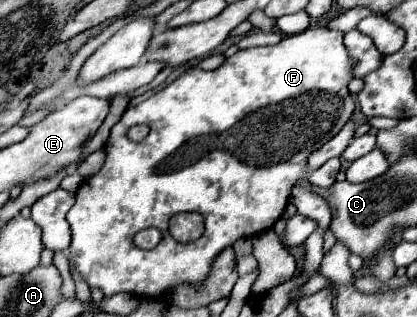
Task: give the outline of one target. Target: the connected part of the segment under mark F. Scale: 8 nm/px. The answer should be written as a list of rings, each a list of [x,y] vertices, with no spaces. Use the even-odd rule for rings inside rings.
[[[317,27],[317,29],[307,29],[303,33],[297,33],[297,35],[283,37],[273,47],[253,47],[253,49],[237,51],[235,55],[227,57],[223,61],[223,65],[217,67],[215,71],[201,71],[201,69],[185,71],[173,83],[169,83],[167,87],[153,93],[149,99],[137,103],[135,107],[133,105],[127,107],[127,111],[123,113],[119,123],[111,129],[109,141],[105,145],[105,153],[107,153],[105,165],[101,167],[99,173],[95,173],[91,179],[85,179],[81,183],[79,191],[75,193],[75,205],[67,213],[67,221],[69,221],[71,231],[73,231],[73,241],[71,241],[71,247],[69,247],[69,255],[71,255],[71,261],[77,265],[77,271],[89,283],[89,287],[99,287],[105,295],[131,293],[131,295],[137,295],[137,297],[157,297],[157,295],[167,293],[169,289],[173,289],[175,285],[181,285],[181,283],[197,285],[209,275],[211,263],[213,263],[215,255],[219,255],[219,251],[223,251],[225,247],[231,247],[241,237],[253,237],[253,235],[273,227],[273,223],[283,215],[283,209],[285,209],[285,205],[289,201],[289,195],[291,195],[291,187],[299,179],[305,179],[305,175],[307,175],[307,157],[315,149],[325,145],[331,137],[335,137],[341,131],[341,127],[353,115],[355,103],[353,103],[351,93],[347,91],[347,83],[353,79],[351,69],[353,69],[353,61],[347,55],[347,49],[343,45],[343,33],[331,31],[331,29],[325,29],[325,27]],[[139,123],[149,125],[151,131],[141,143],[133,143],[133,141],[127,139],[125,133],[127,133],[129,127],[139,125]],[[187,211],[195,211],[195,213],[201,213],[205,217],[205,233],[193,243],[177,243],[167,231],[169,219],[173,215],[177,215],[177,213],[187,213]],[[147,227],[157,227],[163,233],[161,243],[151,251],[137,249],[131,243],[133,235],[137,231],[141,231],[141,229],[147,229]]]

